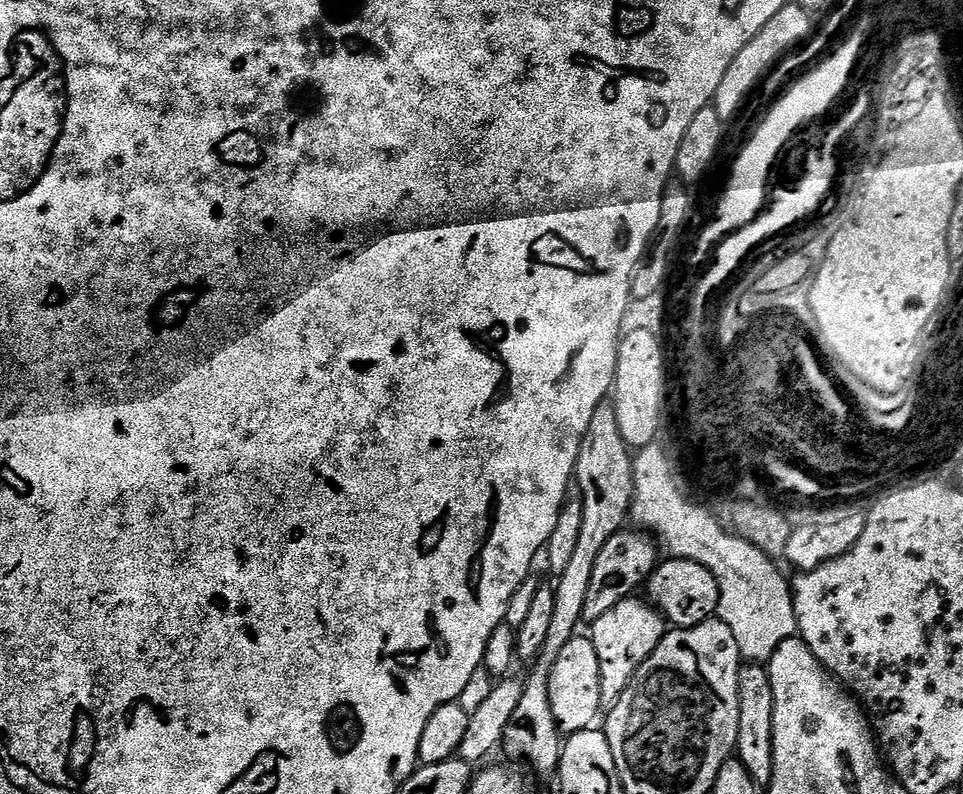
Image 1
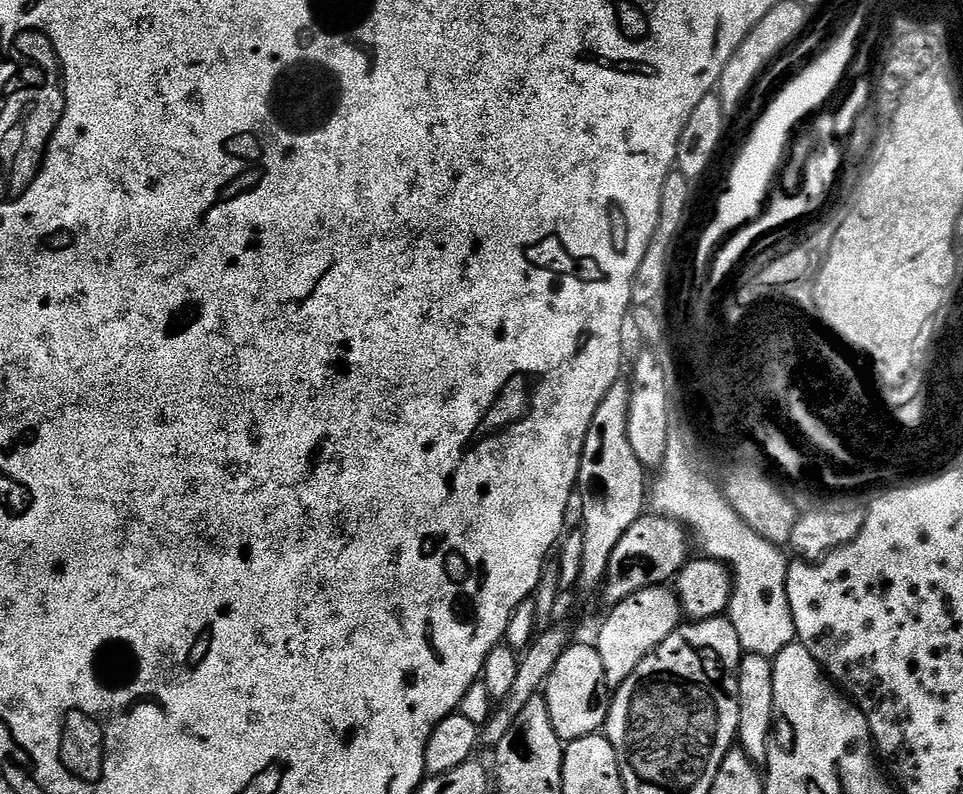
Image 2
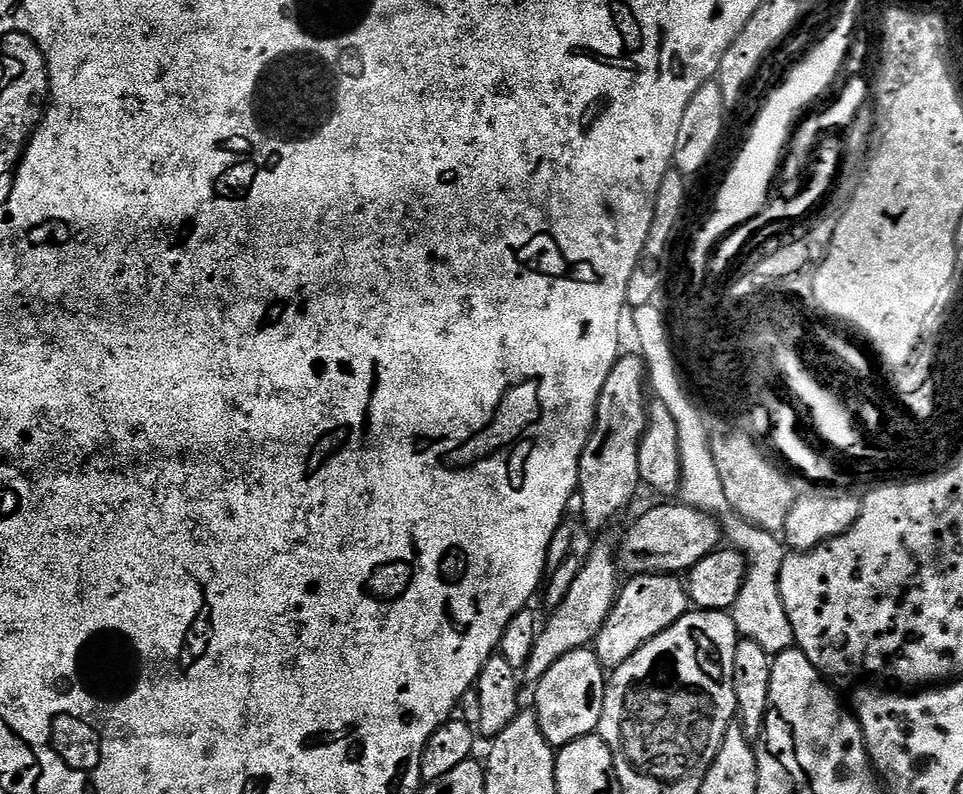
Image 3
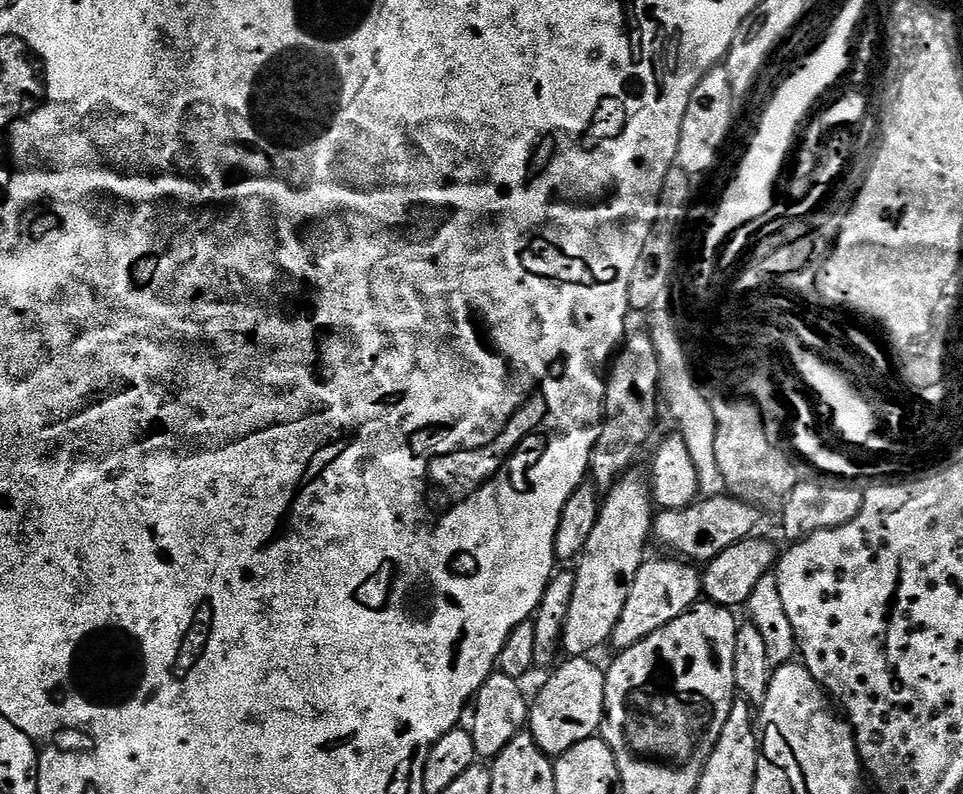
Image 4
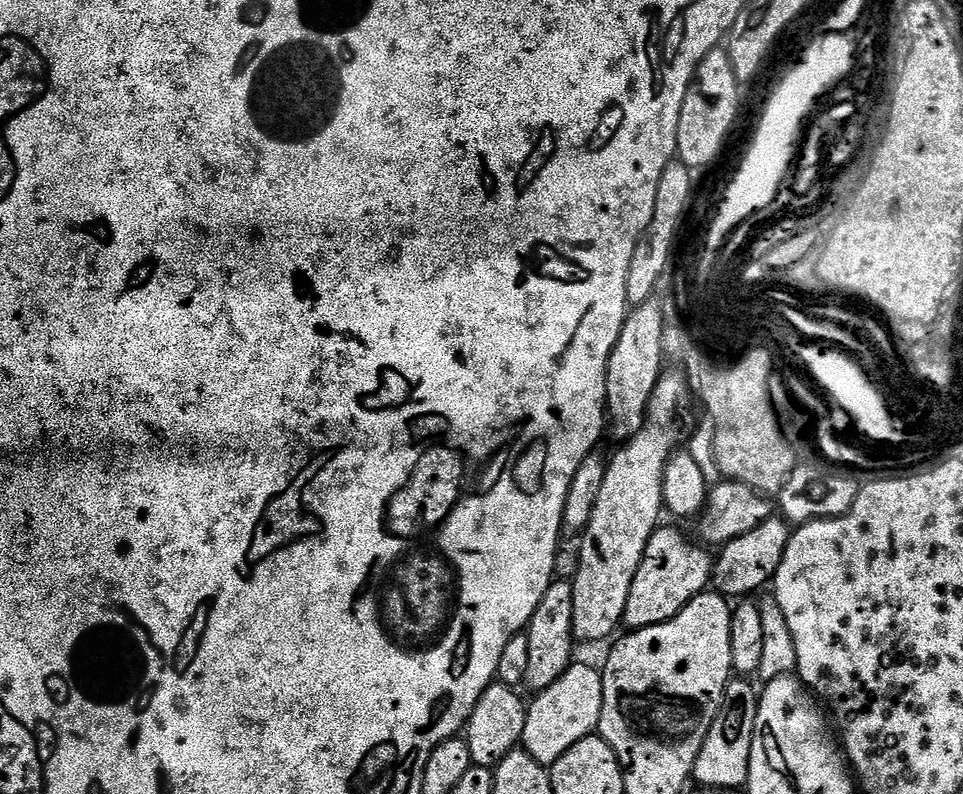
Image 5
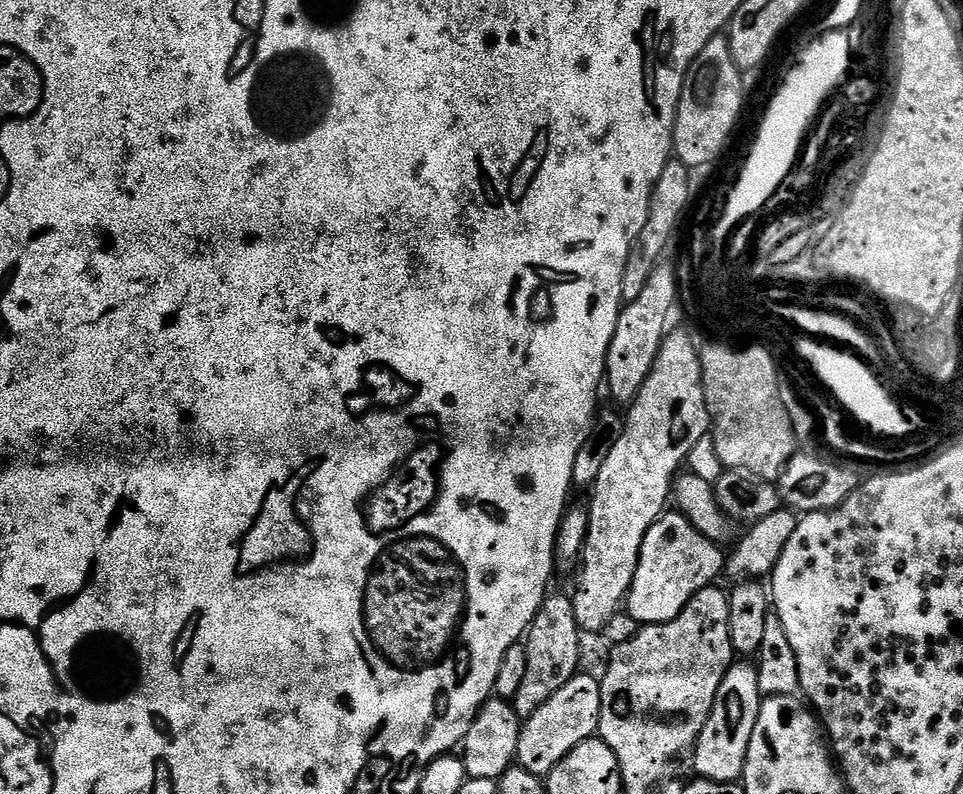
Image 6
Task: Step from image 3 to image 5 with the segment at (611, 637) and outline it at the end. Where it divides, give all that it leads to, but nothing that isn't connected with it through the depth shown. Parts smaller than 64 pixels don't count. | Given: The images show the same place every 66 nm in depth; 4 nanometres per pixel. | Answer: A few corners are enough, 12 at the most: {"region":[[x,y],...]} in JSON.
{"region":[[657,527],[623,627],[672,620],[709,587],[709,549]]}

